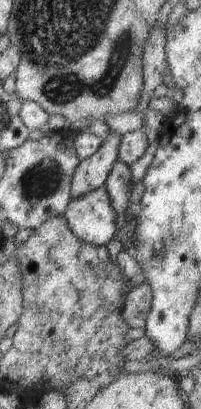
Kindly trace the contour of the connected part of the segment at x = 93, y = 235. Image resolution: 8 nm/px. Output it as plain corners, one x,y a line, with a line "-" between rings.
105,185
86,195
71,197
64,219
78,239
92,245
107,246
116,234
116,213

